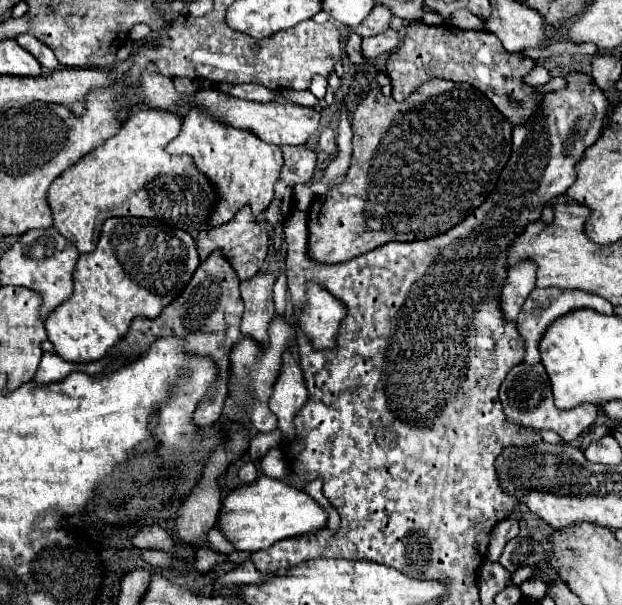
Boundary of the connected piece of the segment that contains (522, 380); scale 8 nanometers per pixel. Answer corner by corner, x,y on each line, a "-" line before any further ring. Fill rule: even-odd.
520,363
520,365
512,367
512,371
506,375
506,381
500,387
500,401
504,405
504,415
506,415
508,423
534,427
534,429
550,429
550,431
558,433
562,437
562,441
566,441
566,443
574,441
582,431
590,429
598,415
598,407
588,405
588,403
574,407
570,411
558,409
552,401
550,381
548,381
548,375
546,375
542,363
536,363
536,365

